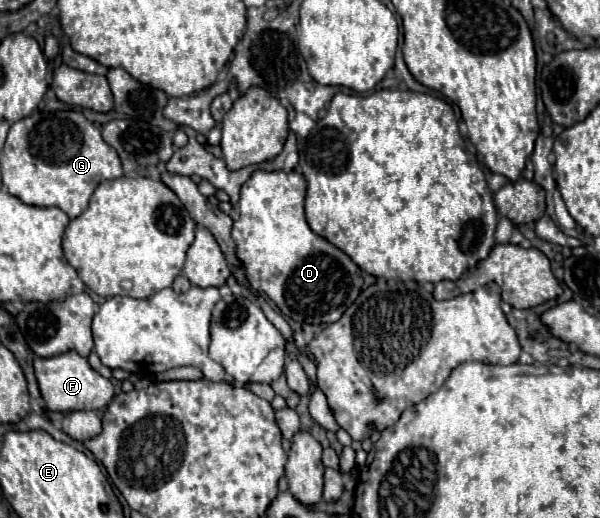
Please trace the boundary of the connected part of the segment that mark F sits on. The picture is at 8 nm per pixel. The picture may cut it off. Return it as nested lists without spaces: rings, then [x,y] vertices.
[[[66,352],[54,358],[36,358],[34,372],[40,386],[40,394],[46,402],[46,408],[52,412],[74,412],[74,410],[104,410],[112,396],[114,386],[108,378],[100,376],[86,358],[76,352]]]

